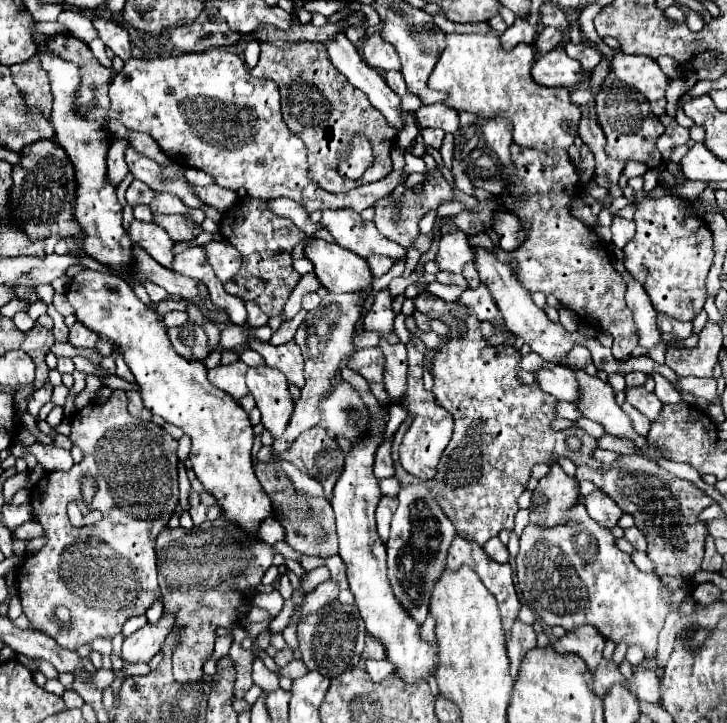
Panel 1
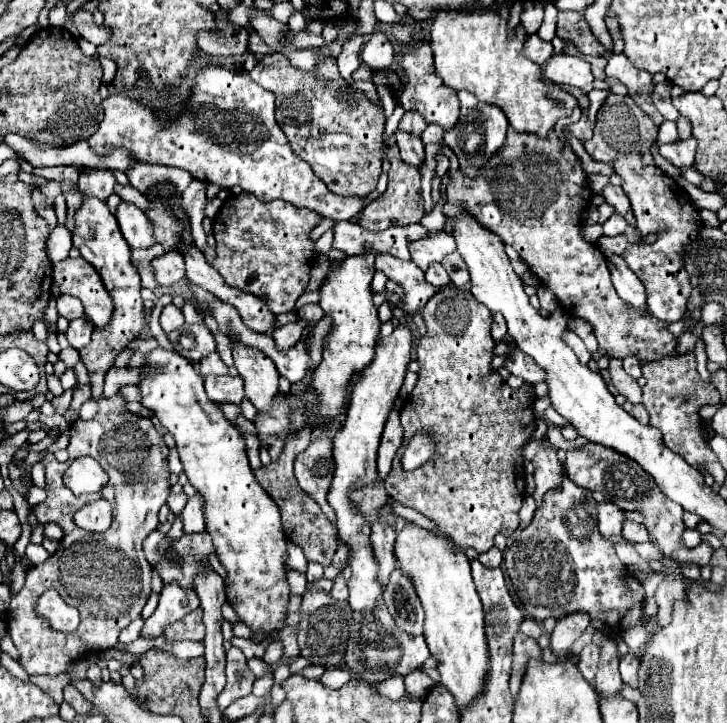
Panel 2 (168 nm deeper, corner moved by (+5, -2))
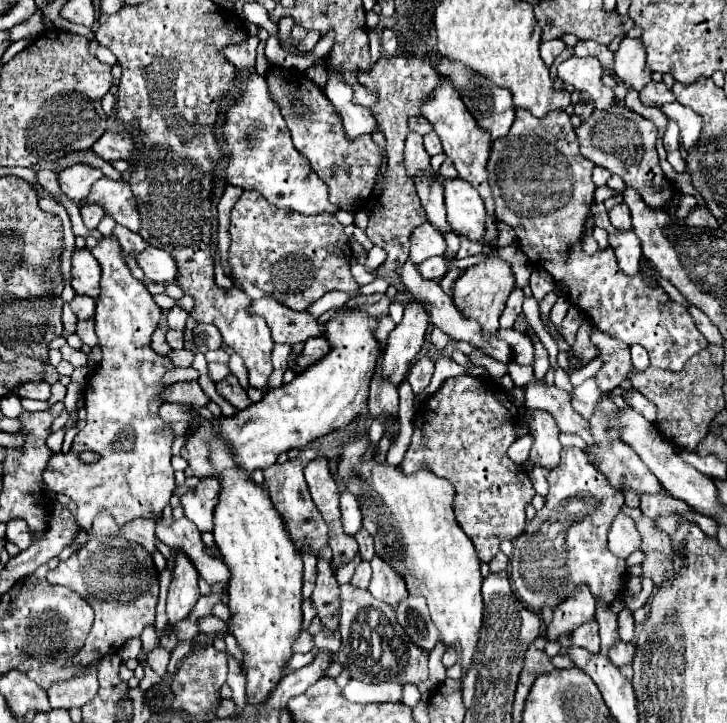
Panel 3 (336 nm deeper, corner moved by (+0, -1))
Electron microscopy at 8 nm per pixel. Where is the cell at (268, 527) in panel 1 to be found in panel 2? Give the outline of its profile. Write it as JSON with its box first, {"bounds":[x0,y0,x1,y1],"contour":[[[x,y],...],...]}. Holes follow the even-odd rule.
{"bounds":[287,541,307,571],"contour":[[[287,541],[287,563],[291,565],[291,567],[295,567],[297,571],[305,571],[305,567],[307,567],[307,559],[305,559],[305,555],[303,555],[303,551],[295,545],[295,543],[291,543],[291,541]]]}

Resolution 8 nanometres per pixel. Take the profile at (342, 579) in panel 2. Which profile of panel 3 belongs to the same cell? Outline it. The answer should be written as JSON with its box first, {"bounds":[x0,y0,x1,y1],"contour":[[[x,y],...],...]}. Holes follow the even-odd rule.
{"bounds":[350,560,372,588],"contour":[[[362,560],[362,562],[356,566],[356,572],[354,572],[350,584],[356,586],[356,588],[368,588],[368,584],[370,584],[370,574],[372,574],[370,562],[368,562],[368,560]]]}

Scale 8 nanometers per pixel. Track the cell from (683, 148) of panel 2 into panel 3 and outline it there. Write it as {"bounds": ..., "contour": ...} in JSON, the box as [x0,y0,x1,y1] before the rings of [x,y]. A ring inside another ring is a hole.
{"bounds":[660,102,702,150],"contour":[[[672,102],[660,108],[670,120],[674,120],[680,128],[680,144],[682,148],[690,150],[692,146],[696,146],[696,140],[700,136],[702,130],[702,118],[698,118],[690,108],[682,106],[680,102]]]}

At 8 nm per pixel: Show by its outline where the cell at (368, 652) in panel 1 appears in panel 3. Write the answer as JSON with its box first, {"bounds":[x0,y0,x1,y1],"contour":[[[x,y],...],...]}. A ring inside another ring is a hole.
{"bounds":[338,584,428,684],"contour":[[[350,584],[340,586],[340,632],[342,646],[338,650],[338,662],[350,672],[352,678],[372,682],[398,682],[418,684],[428,678],[428,654],[418,650],[406,636],[404,628],[396,622],[394,612],[384,602],[378,602],[368,590],[354,588]]]}

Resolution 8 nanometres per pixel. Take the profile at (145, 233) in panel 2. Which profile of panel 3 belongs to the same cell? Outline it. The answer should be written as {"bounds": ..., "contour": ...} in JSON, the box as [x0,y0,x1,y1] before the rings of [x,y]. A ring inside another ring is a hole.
{"bounds":[80,176,140,232],"contour":[[[102,176],[98,182],[94,182],[90,194],[80,202],[80,206],[84,204],[102,206],[104,212],[116,220],[116,224],[138,232],[140,214],[136,208],[136,198],[126,180],[112,180]]]}

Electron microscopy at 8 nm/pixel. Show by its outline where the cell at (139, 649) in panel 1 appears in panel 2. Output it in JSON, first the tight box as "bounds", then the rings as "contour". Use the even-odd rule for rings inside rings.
{"bounds":[141,585,199,639],"contour":[[[165,585],[155,613],[149,619],[145,619],[141,637],[143,639],[161,637],[165,627],[179,621],[181,617],[185,617],[197,607],[199,607],[199,599],[193,589],[181,589],[179,585]]]}

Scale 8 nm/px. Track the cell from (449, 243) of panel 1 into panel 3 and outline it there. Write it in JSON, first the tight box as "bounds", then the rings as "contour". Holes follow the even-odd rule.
{"bounds":[410,222,446,264],"contour":[[[424,222],[422,226],[416,226],[410,234],[410,260],[422,264],[426,258],[442,256],[446,248],[444,236],[430,226],[430,222]]]}

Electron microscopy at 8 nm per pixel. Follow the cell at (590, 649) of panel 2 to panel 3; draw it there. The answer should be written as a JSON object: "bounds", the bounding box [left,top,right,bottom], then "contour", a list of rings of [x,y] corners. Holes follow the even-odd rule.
{"bounds":[572,620,600,652],"contour":[[[590,620],[586,624],[580,624],[574,632],[572,632],[572,642],[576,646],[582,646],[590,652],[598,652],[600,650],[600,636],[598,636],[598,622]]]}

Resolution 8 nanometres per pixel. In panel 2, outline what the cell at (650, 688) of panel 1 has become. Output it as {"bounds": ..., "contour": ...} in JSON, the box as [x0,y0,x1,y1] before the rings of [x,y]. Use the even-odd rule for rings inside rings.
{"bounds":[621,655,639,689],"contour":[[[627,655],[621,659],[621,677],[623,683],[637,689],[639,687],[639,659],[633,655]]]}

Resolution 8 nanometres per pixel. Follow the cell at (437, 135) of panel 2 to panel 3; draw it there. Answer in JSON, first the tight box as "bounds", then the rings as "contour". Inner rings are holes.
{"bounds":[424,132,442,156],"contour":[[[434,132],[426,134],[426,136],[424,136],[424,148],[426,148],[426,152],[428,152],[430,156],[434,156],[434,154],[440,154],[440,152],[442,152],[440,138],[438,138]]]}

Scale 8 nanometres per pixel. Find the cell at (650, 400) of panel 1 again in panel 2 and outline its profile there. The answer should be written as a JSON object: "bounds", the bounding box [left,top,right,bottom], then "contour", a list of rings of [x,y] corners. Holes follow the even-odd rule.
{"bounds":[609,359,641,403],"contour":[[[611,359],[609,363],[609,373],[611,373],[611,379],[613,379],[613,385],[615,389],[629,401],[629,403],[641,403],[641,387],[639,383],[629,377],[623,367],[621,367],[621,359]]]}

